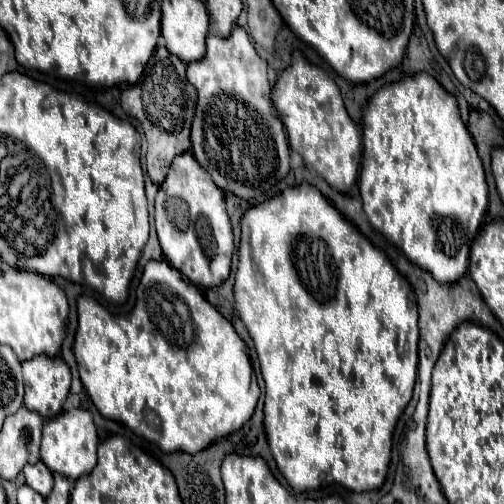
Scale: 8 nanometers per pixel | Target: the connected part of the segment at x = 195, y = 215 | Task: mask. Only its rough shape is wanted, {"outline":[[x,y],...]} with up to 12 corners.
{"outline":[[190,153],[156,193],[166,261],[218,287],[234,253],[224,193]]}

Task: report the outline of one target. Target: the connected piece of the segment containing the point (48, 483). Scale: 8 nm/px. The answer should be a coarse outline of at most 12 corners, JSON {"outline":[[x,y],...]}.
{"outline":[[44,463],[26,465],[26,485],[46,497],[52,473]]}

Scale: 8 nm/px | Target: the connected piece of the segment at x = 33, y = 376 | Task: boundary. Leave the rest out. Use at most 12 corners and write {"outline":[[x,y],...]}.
{"outline":[[62,359],[22,363],[24,407],[44,419],[62,411],[70,369]]}

